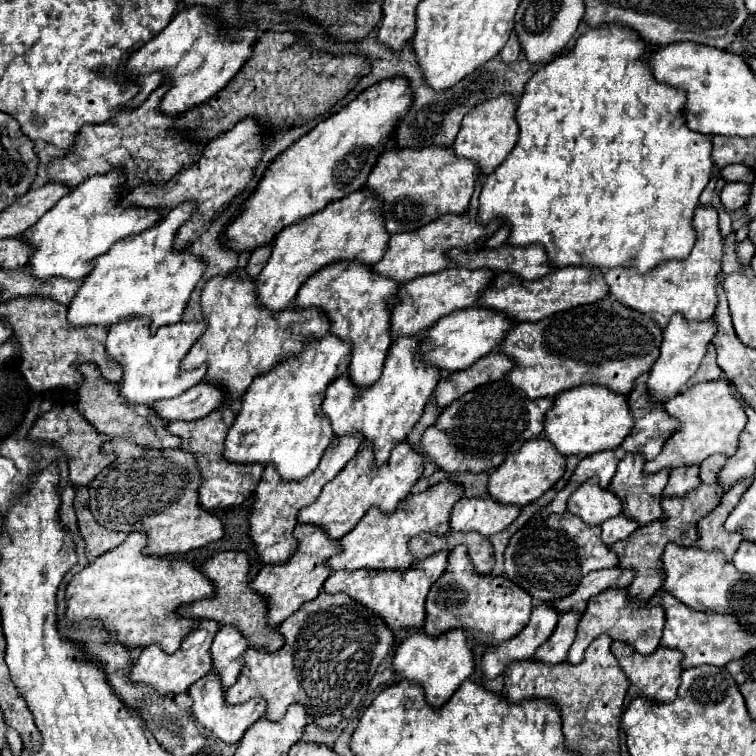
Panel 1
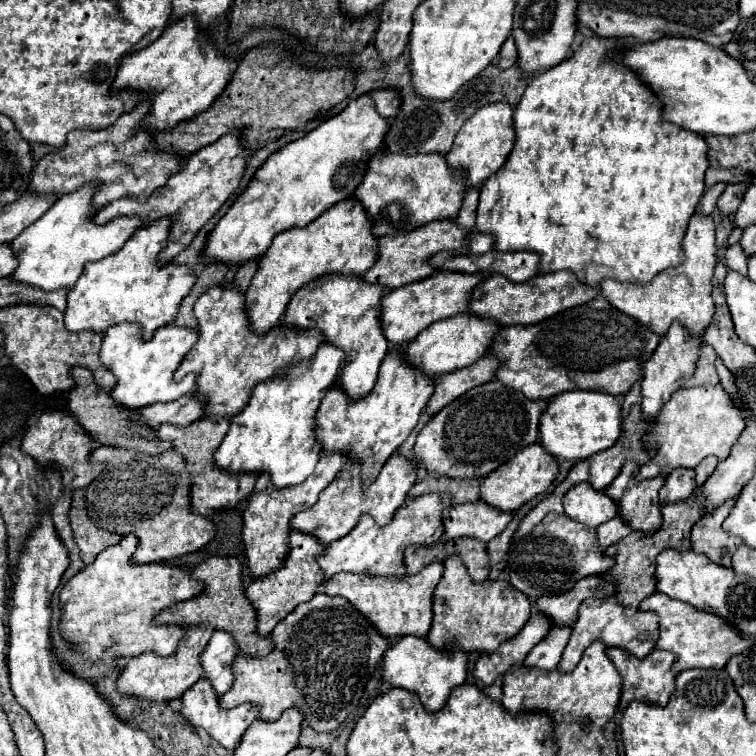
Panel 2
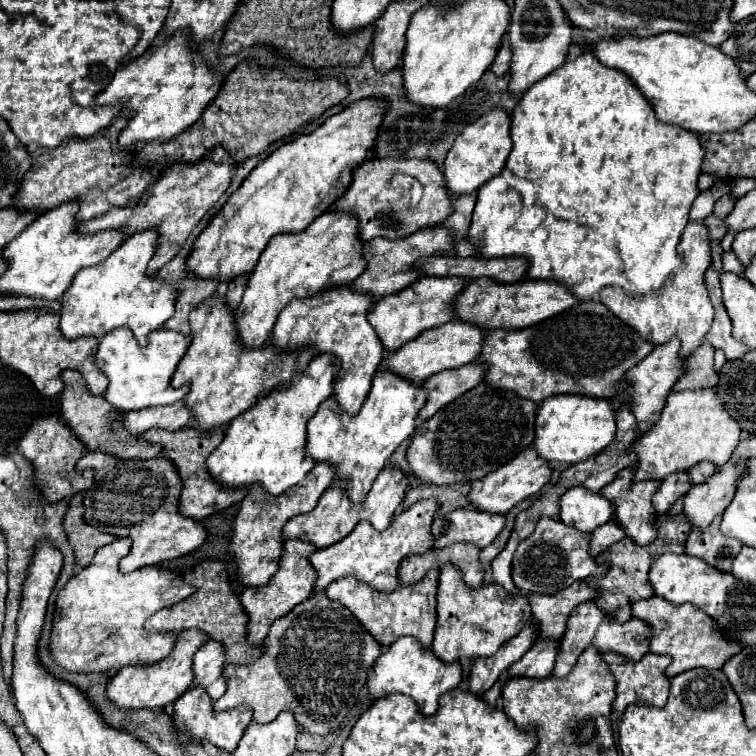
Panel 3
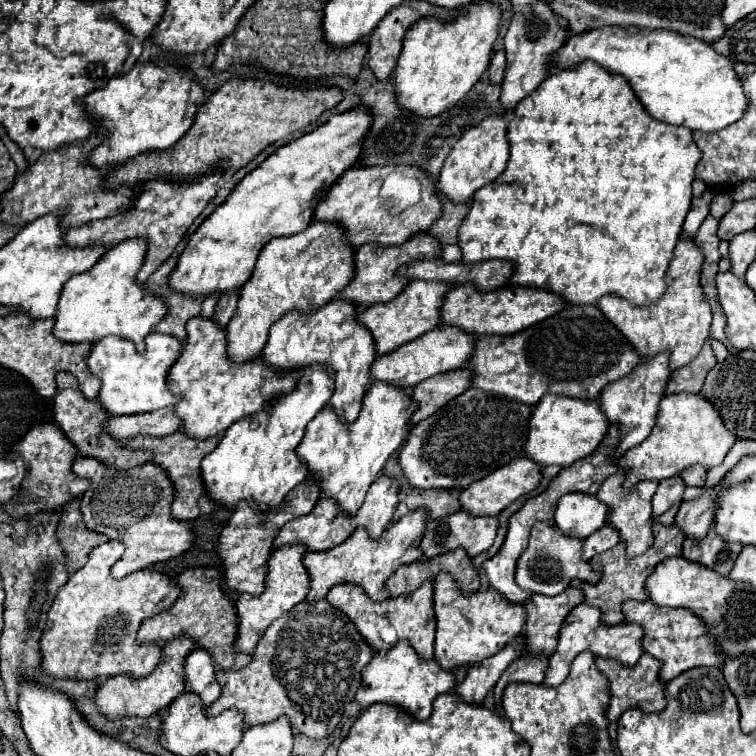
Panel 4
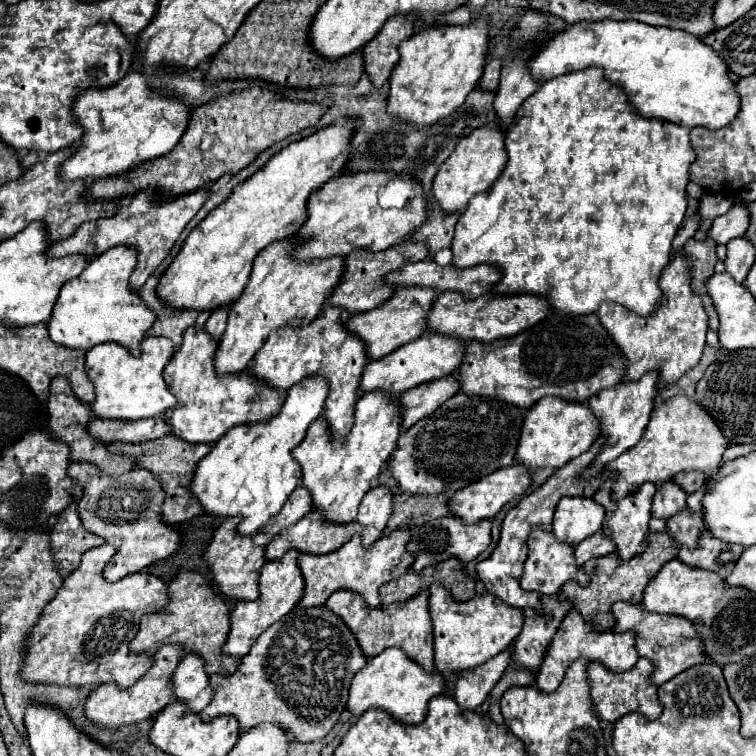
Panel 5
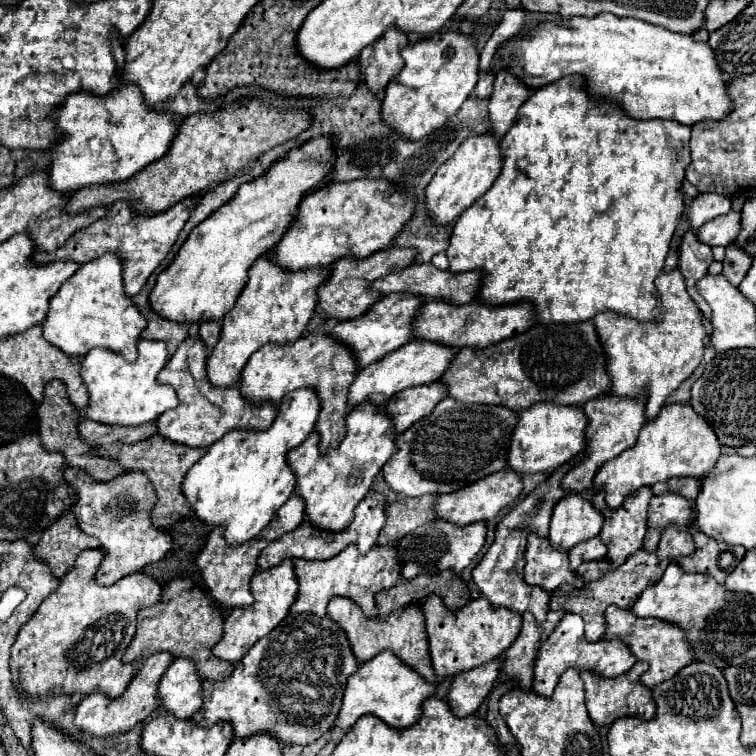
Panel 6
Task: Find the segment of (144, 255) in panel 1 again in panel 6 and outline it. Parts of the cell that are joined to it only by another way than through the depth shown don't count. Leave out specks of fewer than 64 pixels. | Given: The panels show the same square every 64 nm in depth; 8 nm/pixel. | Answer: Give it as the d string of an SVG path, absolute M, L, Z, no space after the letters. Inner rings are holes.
M100 256L100 260L92 260L88 264L82 264L76 274L72 274L60 290L50 298L50 308L48 316L42 320L42 330L44 338L60 348L66 356L86 356L92 348L104 348L110 352L120 354L126 362L136 362L136 342L140 338L140 332L146 326L146 318L136 310L136 306L130 302L128 296L124 296L124 286L122 286L122 272L120 272L120 260L114 256Z

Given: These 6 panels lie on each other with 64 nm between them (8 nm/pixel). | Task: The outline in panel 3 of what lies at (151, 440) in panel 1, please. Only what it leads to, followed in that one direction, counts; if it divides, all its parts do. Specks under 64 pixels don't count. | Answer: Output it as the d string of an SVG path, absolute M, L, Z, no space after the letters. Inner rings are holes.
M64 370L62 380L64 380L64 390L60 396L62 420L72 432L76 432L76 436L80 438L80 442L88 452L104 452L108 456L114 456L116 460L148 460L160 454L160 446L144 444L140 438L128 436L128 432L120 428L120 412L112 412L112 408L108 408L108 402L102 396L92 396L84 388L84 378L80 378L80 372Z

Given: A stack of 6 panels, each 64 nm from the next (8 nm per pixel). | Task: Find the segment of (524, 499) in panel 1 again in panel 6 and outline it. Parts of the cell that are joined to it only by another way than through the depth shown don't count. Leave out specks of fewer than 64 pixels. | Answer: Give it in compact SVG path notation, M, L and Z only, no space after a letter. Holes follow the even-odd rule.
M500 470L500 472L496 472L484 480L478 480L476 484L470 484L468 488L462 488L462 490L452 492L452 494L436 496L434 514L436 514L436 518L442 518L454 526L468 526L468 524L478 522L478 520L488 522L488 520L496 518L504 506L512 504L520 492L522 492L520 476L516 476L516 472Z

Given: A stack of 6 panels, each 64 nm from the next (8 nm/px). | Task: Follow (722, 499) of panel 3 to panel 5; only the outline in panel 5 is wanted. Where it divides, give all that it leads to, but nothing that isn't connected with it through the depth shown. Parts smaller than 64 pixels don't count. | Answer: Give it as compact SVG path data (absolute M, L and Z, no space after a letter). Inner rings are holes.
M684 510L666 522L666 534L678 546L686 546L686 548L696 548L698 534L702 530L704 530L704 526L702 526L702 514L700 512L692 514L690 510Z

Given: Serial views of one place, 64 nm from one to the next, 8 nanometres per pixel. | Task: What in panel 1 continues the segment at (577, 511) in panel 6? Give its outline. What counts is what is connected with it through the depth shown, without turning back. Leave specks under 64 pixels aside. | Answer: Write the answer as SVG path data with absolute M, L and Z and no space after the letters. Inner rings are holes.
M586 480L568 498L568 512L578 516L586 524L598 526L608 518L614 518L616 514L620 514L622 504L612 492L600 490L596 480Z

